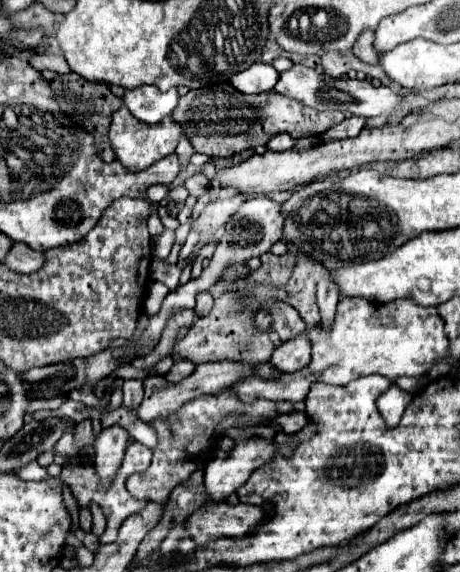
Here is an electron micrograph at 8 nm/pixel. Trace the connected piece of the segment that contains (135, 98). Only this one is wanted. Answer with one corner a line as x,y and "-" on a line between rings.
142,85
132,91
126,91
122,97
126,109
142,123
158,123
172,113
178,105
178,91
168,89
160,91
154,85

